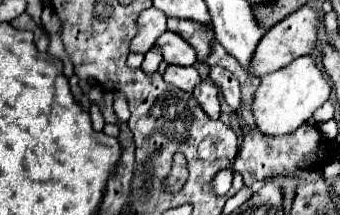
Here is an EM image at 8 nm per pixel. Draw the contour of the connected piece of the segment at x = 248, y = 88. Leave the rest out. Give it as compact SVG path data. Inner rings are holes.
M217 39L211 41L213 43L213 53L205 59L213 65L223 65L225 69L229 69L241 83L241 115L239 115L239 127L241 127L241 133L243 133L243 143L241 143L241 149L237 153L237 159L235 159L235 165L233 169L239 171L243 175L245 186L252 186L256 181L262 181L265 178L269 178L277 175L285 175L285 177L293 177L293 171L297 169L297 163L301 159L307 159L315 149L317 145L321 143L321 135L315 127L311 125L301 125L297 131L289 133L289 135L281 135L281 137L273 137L273 139L265 139L265 135L257 135L257 127L253 127L253 113L251 113L251 101L253 101L253 93L255 89L259 87L259 79L251 79L249 75L245 75L245 69L237 63L237 59L233 59L219 43Z

